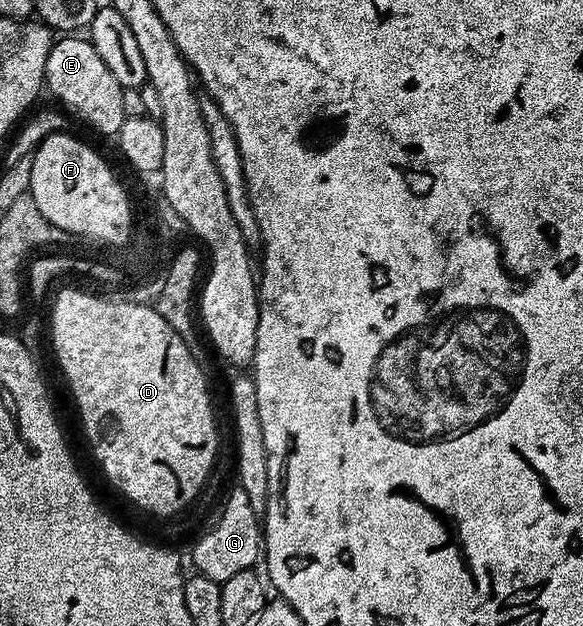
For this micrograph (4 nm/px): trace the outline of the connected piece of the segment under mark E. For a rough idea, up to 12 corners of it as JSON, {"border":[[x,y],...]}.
{"border":[[90,39],[52,43],[46,91],[118,137],[124,88]]}

